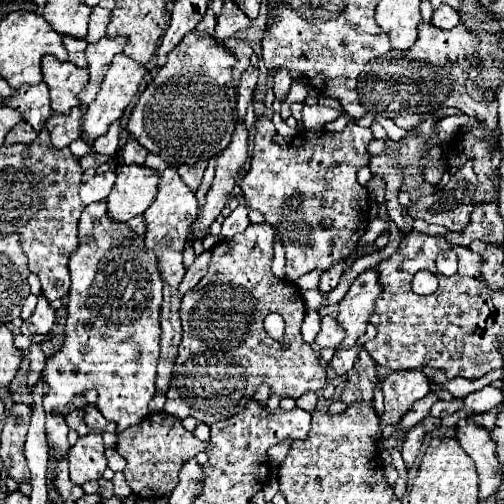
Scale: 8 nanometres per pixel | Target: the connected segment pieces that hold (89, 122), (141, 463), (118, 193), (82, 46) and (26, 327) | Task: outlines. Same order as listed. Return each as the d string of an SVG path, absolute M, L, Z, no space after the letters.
M118 54L118 56L112 60L112 64L110 64L110 68L108 68L108 72L106 72L106 78L104 78L104 82L102 82L102 88L100 88L100 92L98 92L98 96L96 96L96 100L88 106L88 110L86 110L86 114L84 114L84 124L82 124L84 134L82 134L82 136L84 136L88 142L104 136L106 130L108 130L108 126L122 116L122 112L124 112L126 106L130 104L132 96L138 92L138 86L140 86L140 82L142 82L142 78L144 78L144 72L146 72L146 70L144 70L142 64L134 62L132 58L124 58L122 54Z
M166 412L148 414L138 426L126 430L126 434L118 434L116 450L126 460L126 482L132 492L140 498L160 498L162 494L170 494L174 486L178 486L178 474L182 466L194 458L198 452L206 452L208 442L194 438L182 422Z
M122 166L114 190L108 196L108 216L114 222L128 222L142 214L154 200L158 176L146 166Z
M64 36L64 46L68 50L68 60L72 64L76 64L78 68L86 68L86 58L84 58L84 50L86 50L86 40L82 38L70 38L70 36Z
M40 294L34 314L28 320L24 320L20 332L22 334L46 334L52 328L52 324L54 324L54 310L46 302L46 298Z

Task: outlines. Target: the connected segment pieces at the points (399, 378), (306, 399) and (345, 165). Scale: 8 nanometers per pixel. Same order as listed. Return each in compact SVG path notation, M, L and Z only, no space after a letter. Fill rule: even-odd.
M420 370L392 372L382 382L382 392L386 410L380 422L398 426L402 416L410 410L410 406L430 392L430 380Z
M306 392L306 394L302 394L302 396L296 400L296 406L298 406L298 408L304 408L304 410L308 410L308 412L312 412L312 410L316 408L316 402L318 402L316 392Z
M268 116L256 118L256 138L254 138L254 150L250 160L250 170L240 182L242 194L246 204L252 210L258 210L264 214L266 222L274 226L274 230L282 238L282 246L286 250L286 280L296 282L300 276L318 270L328 272L334 264L342 262L358 244L358 240L364 236L368 220L370 220L370 200L368 190L358 184L356 172L370 162L370 154L366 150L368 142L372 140L372 130L362 128L356 124L348 124L342 132L332 134L326 130L310 132L300 130L288 146L274 144L274 124ZM330 220L332 226L324 228L322 222Z

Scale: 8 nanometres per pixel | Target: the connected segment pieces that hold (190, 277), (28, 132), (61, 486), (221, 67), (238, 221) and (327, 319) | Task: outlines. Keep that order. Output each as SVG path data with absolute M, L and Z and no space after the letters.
M206 250L202 256L198 256L196 260L194 260L194 264L186 270L186 274L184 274L184 280L180 282L180 286L178 286L178 294L180 296L184 296L186 292L190 292L190 288L194 288L196 284L198 284L198 280L206 274L206 270L208 270L208 260L210 260L210 252Z
M40 82L36 86L30 84L20 86L20 90L14 96L6 98L4 104L16 108L22 114L20 132L16 132L20 136L6 136L6 144L32 142L38 136L38 132L44 128L46 118L52 114L46 82Z
M62 456L58 460L58 474L56 474L56 488L60 492L60 496L64 500L78 500L80 496L84 496L84 490L82 486L76 486L72 484L70 476L68 476L68 458Z
M186 34L140 94L128 120L130 136L150 154L158 154L174 166L196 164L220 154L230 144L238 122L236 92L230 74L234 64L236 58L210 34Z
M238 206L238 208L232 210L230 216L224 220L220 238L222 238L222 240L230 240L230 238L234 238L238 232L244 232L248 226L250 226L248 208L246 208L246 206Z
M324 316L324 318L322 318L322 330L320 330L320 334L316 336L316 344L318 344L320 348L322 348L322 346L326 346L326 348L330 348L330 346L338 348L344 338L346 338L346 330L340 328L338 320L334 320L332 316Z

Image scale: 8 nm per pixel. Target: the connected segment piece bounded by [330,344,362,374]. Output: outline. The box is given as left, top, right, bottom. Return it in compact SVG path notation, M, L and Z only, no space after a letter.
M358 344L352 348L338 348L334 358L330 360L330 366L336 370L336 374L346 374L354 366L360 350L362 350L362 346L358 346Z

